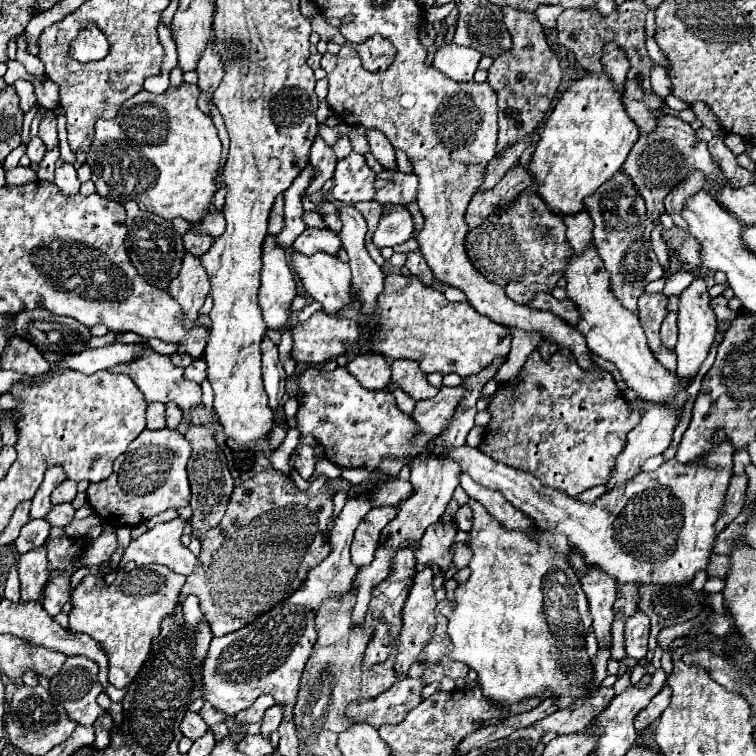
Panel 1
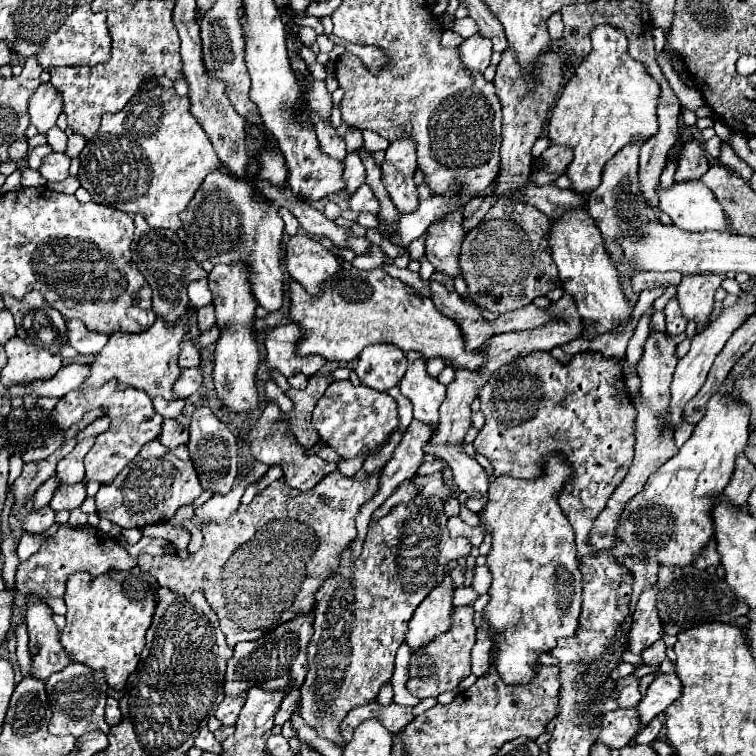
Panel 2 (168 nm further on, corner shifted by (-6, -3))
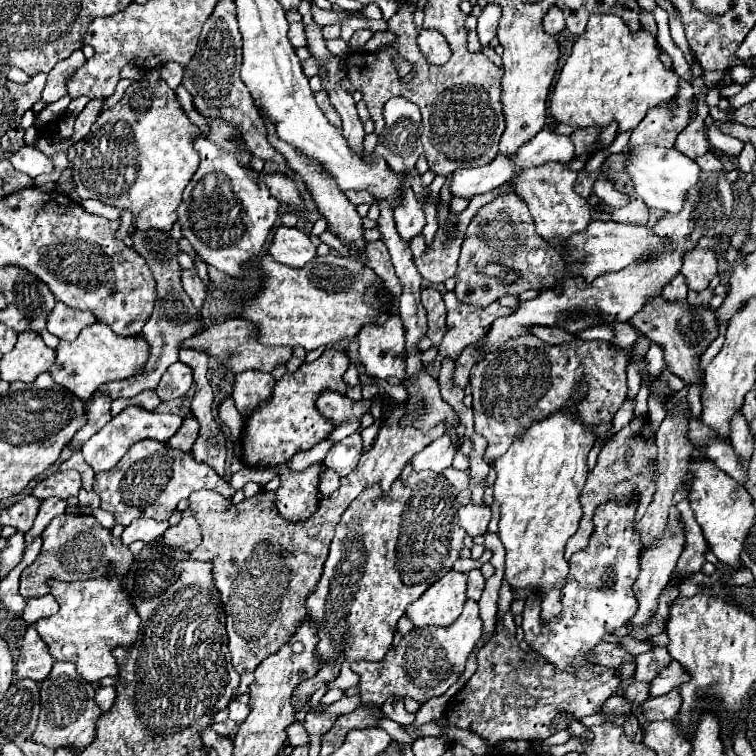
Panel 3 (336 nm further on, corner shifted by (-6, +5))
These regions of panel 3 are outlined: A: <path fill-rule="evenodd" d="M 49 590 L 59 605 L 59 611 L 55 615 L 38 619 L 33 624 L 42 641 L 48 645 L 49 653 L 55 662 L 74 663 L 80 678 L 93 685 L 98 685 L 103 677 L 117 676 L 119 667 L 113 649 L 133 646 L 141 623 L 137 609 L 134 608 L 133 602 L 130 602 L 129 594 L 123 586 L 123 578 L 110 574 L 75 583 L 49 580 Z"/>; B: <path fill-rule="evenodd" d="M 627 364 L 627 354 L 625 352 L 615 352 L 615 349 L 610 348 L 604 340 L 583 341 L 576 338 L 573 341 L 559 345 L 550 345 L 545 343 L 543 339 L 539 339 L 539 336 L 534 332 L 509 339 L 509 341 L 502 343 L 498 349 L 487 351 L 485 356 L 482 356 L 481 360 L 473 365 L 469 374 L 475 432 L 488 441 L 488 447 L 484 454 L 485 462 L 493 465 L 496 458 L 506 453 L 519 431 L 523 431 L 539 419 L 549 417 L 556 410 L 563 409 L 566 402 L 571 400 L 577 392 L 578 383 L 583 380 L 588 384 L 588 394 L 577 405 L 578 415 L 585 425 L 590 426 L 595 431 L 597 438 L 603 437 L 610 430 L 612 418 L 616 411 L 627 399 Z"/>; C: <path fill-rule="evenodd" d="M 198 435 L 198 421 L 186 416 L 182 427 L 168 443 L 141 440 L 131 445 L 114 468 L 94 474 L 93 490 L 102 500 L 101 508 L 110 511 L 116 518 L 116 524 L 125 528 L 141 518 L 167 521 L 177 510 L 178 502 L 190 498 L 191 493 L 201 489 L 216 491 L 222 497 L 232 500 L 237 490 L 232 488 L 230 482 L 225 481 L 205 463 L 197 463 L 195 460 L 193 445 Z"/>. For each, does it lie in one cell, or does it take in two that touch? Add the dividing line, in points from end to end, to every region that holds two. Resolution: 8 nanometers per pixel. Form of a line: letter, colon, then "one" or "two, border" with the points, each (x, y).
A: one
B: one
C: two, border (167, 444), (186, 452), (192, 452)

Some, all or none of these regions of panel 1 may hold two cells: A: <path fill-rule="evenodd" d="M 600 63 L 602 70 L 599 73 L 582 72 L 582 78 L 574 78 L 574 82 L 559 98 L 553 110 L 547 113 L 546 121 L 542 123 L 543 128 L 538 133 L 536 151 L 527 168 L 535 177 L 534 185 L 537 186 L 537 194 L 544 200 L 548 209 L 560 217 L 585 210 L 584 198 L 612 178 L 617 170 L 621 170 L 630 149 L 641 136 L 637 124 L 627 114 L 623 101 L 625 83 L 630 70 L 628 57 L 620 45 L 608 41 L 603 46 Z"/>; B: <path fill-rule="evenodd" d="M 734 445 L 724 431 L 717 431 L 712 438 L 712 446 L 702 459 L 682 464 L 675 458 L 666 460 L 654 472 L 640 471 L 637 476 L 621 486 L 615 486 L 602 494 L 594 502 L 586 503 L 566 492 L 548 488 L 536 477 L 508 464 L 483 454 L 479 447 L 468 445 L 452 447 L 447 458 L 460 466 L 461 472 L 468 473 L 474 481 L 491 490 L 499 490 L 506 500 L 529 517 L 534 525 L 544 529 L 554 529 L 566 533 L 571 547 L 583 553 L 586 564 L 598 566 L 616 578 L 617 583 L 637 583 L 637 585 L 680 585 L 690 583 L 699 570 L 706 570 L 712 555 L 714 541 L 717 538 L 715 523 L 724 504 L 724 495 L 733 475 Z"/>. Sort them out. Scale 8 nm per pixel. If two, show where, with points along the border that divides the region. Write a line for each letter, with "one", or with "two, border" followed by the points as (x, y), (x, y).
A: one
B: one

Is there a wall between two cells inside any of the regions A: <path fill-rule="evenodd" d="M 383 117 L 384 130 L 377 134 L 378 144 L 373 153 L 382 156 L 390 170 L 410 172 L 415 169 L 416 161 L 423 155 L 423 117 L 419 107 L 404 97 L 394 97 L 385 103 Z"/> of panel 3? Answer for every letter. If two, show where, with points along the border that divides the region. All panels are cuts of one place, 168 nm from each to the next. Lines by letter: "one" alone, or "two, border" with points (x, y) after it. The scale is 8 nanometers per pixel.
A: one

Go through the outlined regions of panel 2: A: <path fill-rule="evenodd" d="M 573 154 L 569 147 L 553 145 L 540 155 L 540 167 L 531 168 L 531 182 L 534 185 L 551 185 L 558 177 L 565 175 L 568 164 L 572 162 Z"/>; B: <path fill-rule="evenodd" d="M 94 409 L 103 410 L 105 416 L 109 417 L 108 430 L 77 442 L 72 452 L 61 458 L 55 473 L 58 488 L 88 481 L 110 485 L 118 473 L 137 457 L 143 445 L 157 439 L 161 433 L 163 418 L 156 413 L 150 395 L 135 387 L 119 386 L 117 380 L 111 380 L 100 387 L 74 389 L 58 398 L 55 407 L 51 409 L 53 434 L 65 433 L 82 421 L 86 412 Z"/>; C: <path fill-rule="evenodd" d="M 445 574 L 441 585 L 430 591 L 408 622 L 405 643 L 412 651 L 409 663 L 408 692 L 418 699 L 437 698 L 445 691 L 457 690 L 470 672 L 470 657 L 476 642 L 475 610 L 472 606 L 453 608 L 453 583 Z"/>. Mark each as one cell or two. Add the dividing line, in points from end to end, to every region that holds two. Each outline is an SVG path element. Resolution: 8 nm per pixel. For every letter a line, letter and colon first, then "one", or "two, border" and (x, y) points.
A: one
B: two, border (95, 436), (93, 444), (82, 460), (85, 481)
C: two, border (453, 608), (450, 614), (450, 626), (412, 653)

